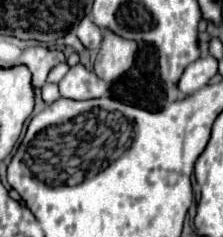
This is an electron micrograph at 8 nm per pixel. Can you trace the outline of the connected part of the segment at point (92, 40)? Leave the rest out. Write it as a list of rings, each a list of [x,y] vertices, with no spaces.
[[[84,18],[80,24],[78,24],[78,30],[76,30],[80,42],[88,48],[88,50],[98,50],[100,48],[100,42],[102,42],[102,30],[90,20],[90,18]]]

